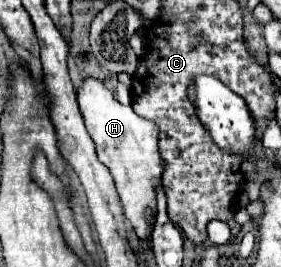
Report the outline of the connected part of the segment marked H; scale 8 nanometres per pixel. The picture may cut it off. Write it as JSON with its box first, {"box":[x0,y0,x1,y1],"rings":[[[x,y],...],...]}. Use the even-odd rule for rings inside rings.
{"box":[78,78,164,244],"rings":[[[86,78],[84,86],[78,90],[78,104],[84,116],[88,134],[96,146],[98,160],[110,170],[114,176],[124,214],[132,224],[134,232],[140,240],[150,244],[152,226],[150,218],[156,218],[156,190],[162,184],[164,160],[158,152],[158,126],[150,120],[138,116],[132,108],[122,106],[114,94],[104,86],[104,82]]]}

